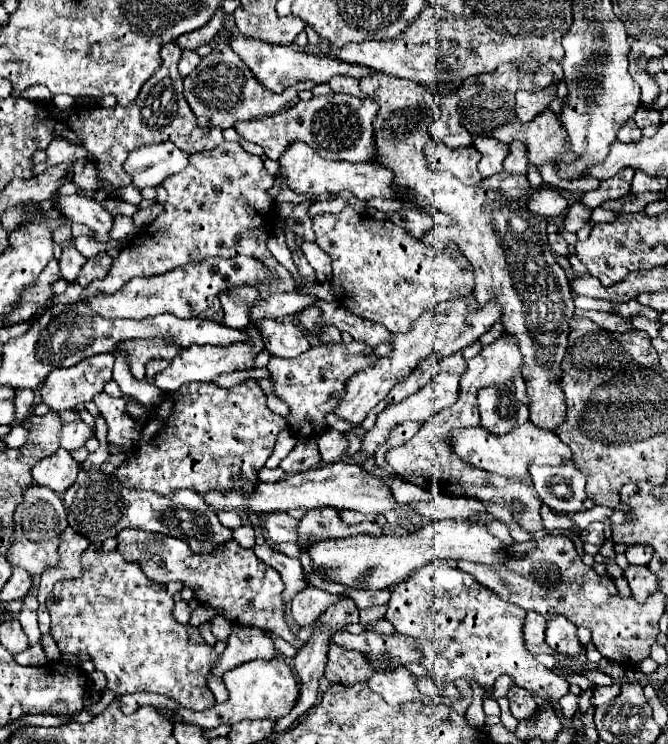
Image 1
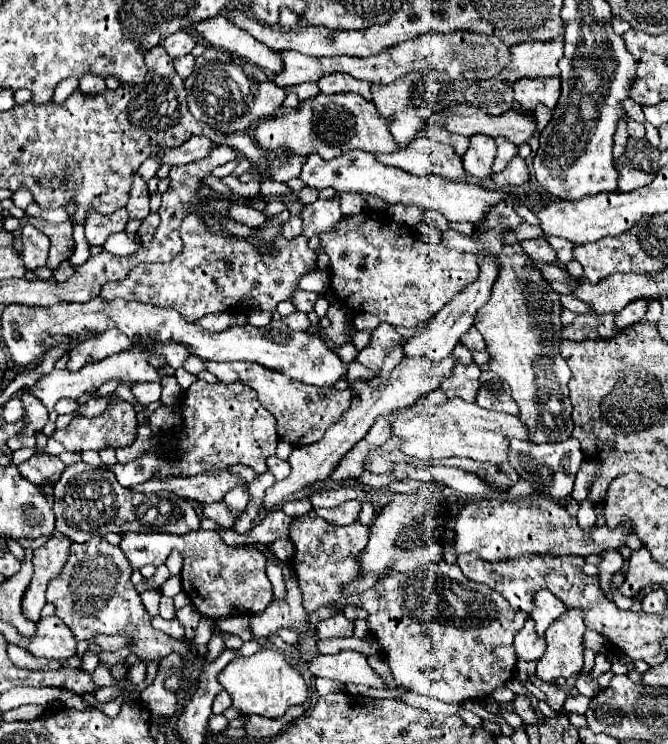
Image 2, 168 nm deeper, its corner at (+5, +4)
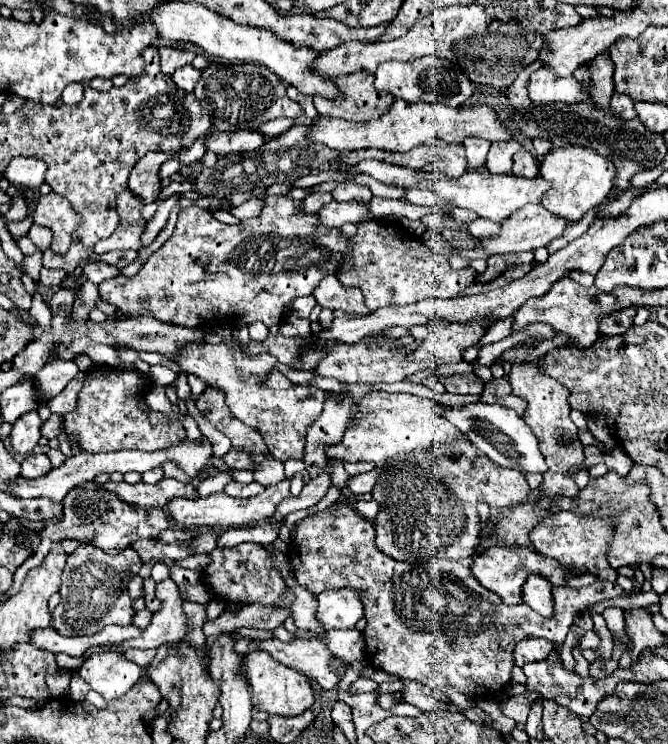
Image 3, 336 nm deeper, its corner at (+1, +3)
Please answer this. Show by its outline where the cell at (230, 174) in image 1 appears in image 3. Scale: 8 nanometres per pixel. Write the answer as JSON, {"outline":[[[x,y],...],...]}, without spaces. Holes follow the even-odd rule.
{"outline":[[[87,263],[87,265],[83,267],[83,273],[87,275],[89,281],[93,281],[93,283],[99,285],[99,283],[105,281],[105,279],[117,277],[117,275],[121,273],[121,269],[117,269],[117,267],[113,267],[113,265],[107,265],[107,263]]]}

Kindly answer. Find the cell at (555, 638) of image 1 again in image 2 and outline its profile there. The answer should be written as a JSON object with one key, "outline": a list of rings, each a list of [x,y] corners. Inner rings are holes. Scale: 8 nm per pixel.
{"outline":[[[549,590],[537,592],[535,604],[537,604],[537,608],[535,608],[535,614],[531,612],[531,618],[535,618],[535,630],[537,630],[537,634],[539,634],[539,636],[545,636],[545,630],[547,630],[555,620],[559,620],[561,614],[567,612],[567,608],[565,608],[565,604],[563,604],[559,598],[555,598]]]}

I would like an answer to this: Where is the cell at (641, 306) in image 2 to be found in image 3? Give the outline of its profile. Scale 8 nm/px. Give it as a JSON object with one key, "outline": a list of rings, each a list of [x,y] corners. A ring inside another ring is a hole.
{"outline":[[[627,307],[621,311],[615,311],[607,317],[599,319],[599,333],[603,335],[621,335],[625,333],[631,325],[633,325],[633,317],[635,317],[635,307]]]}

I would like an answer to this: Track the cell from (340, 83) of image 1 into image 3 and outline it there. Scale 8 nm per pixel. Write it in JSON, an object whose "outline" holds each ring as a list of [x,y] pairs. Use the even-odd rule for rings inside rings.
{"outline":[[[367,71],[341,75],[341,77],[335,77],[333,81],[341,89],[343,97],[341,97],[341,101],[325,101],[321,97],[315,97],[313,105],[315,105],[317,113],[319,113],[319,117],[339,117],[339,119],[347,119],[347,121],[371,121],[371,119],[381,117],[381,113],[385,113],[395,101],[395,97],[391,93],[375,89],[375,85],[373,85],[375,77],[371,73],[367,73]]]}

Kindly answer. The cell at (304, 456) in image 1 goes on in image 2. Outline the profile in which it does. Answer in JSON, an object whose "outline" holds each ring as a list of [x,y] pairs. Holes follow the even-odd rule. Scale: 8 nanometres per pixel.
{"outline":[[[269,456],[269,458],[267,458],[267,468],[273,472],[273,476],[275,476],[277,480],[283,480],[283,478],[289,476],[289,472],[291,472],[289,462],[287,462],[287,460],[281,460],[281,458],[277,458],[277,456]]]}

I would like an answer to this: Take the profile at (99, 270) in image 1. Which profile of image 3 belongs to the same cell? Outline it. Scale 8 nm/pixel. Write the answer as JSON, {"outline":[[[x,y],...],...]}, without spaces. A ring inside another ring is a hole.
{"outline":[[[41,269],[39,283],[45,287],[57,287],[63,277],[65,277],[65,273],[61,273],[61,269]]]}

